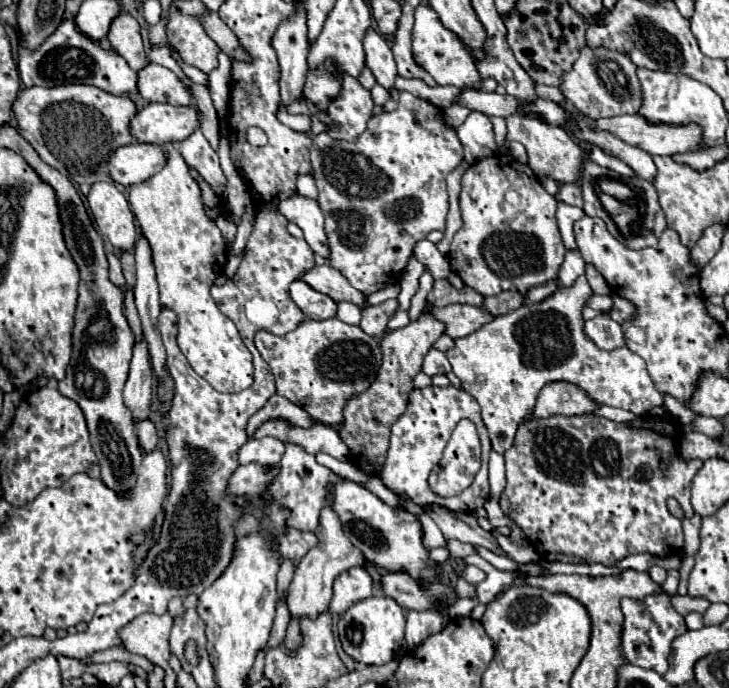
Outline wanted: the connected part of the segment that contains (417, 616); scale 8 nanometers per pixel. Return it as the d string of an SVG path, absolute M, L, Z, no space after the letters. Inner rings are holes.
M409 610L407 612L407 630L405 630L405 642L409 650L417 648L425 638L437 634L445 626L445 616L437 610Z

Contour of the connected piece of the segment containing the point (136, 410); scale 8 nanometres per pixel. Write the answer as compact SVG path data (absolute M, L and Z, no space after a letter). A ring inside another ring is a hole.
M141 338L141 342L137 342L133 348L129 380L123 390L125 406L133 412L135 420L149 416L151 392L153 392L153 368L151 368L147 342L145 338Z

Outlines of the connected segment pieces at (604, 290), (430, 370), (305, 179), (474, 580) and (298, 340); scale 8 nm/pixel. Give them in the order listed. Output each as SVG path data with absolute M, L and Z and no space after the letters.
M587 264L585 276L587 276L587 280L589 280L589 284L591 284L591 288L593 288L595 294L611 294L611 288L607 286L605 278L595 270L595 266L589 266L589 264Z
M431 348L425 358L423 358L423 372L427 376L435 376L435 374L449 374L449 360L443 352Z
M299 176L297 178L297 192L305 194L305 198L317 198L317 186L313 182L313 176Z
M467 566L465 572L463 572L463 576L465 576L465 580L471 582L473 586L477 586L479 582L485 580L485 572L483 572L483 570L477 570L477 566Z
M339 318L303 320L297 330L285 336L259 330L255 334L255 346L275 376L277 394L295 402L313 420L325 422L327 426L339 426L343 422L341 412L345 402L367 390L381 366L377 340L359 326L345 324Z

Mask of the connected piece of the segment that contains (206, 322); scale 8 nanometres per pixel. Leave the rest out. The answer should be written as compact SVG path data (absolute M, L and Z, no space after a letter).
M169 146L169 160L163 166L163 170L153 174L149 180L141 184L129 186L127 192L129 192L129 204L141 226L141 232L145 234L153 250L153 262L157 268L157 282L161 292L161 306L169 308L177 316L177 326L179 326L177 344L185 354L187 362L201 378L205 378L219 392L241 392L249 388L253 384L253 356L245 348L235 324L217 308L217 304L209 294L209 288L213 286L215 278L223 272L227 264L227 242L221 230L217 228L217 224L205 214L205 206L201 202L201 186L189 174L189 166L179 154L179 150Z

